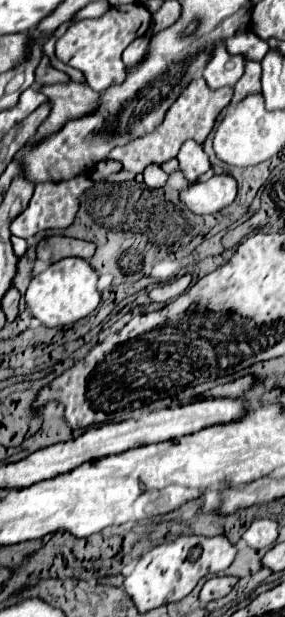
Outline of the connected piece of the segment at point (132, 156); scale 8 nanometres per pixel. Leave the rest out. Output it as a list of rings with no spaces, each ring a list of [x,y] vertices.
[[[197,76],[195,80],[189,82],[189,86],[179,94],[179,98],[173,102],[173,106],[167,110],[163,122],[159,128],[155,128],[151,134],[143,134],[141,138],[135,138],[131,142],[127,142],[127,146],[123,148],[115,148],[111,150],[111,154],[107,154],[107,158],[103,160],[115,160],[121,162],[121,172],[107,176],[101,182],[113,182],[113,184],[121,184],[121,182],[129,182],[133,180],[137,174],[143,174],[143,170],[149,164],[157,164],[161,166],[163,162],[171,160],[177,156],[181,144],[185,140],[195,140],[197,144],[203,144],[217,120],[217,116],[221,114],[221,110],[231,102],[233,96],[233,88],[219,88],[219,90],[209,90],[207,84],[203,82],[201,76]]]

